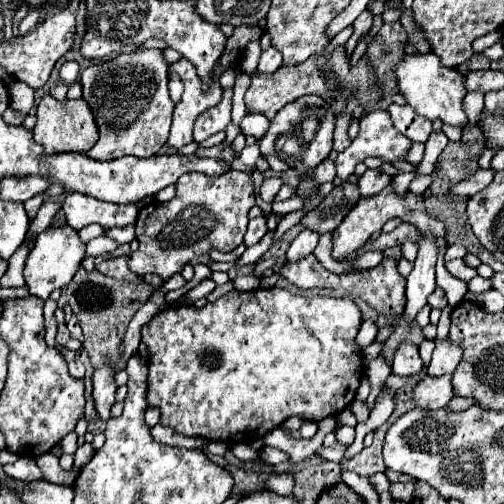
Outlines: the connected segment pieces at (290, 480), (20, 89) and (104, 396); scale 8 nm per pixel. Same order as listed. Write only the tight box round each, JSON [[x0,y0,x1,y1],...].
[[266,471,294,495],[10,81,34,115],[92,365,116,419]]

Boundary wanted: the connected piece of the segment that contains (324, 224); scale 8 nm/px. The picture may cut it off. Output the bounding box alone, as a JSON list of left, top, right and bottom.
[300,181,360,235]

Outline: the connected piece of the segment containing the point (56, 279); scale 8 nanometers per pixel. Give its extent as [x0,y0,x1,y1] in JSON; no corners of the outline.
[24,225,86,301]

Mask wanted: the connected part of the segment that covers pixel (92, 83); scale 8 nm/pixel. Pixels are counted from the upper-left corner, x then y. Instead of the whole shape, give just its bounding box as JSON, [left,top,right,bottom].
[80,49,174,161]

